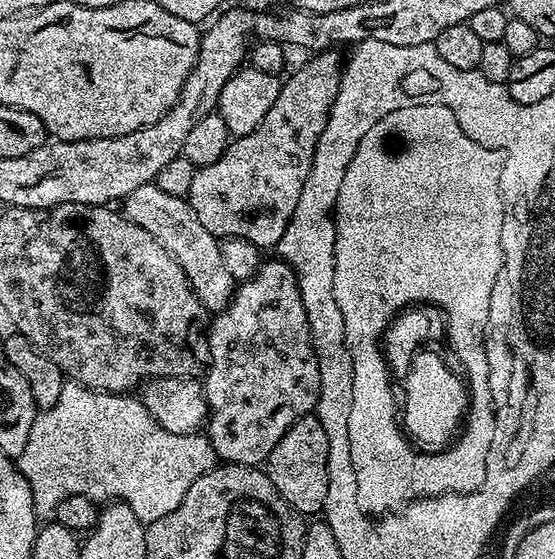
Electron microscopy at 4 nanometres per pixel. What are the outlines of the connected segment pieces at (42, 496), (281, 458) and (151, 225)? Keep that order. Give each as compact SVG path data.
M66 382L58 402L37 415L34 426L30 426L30 438L26 438L26 450L14 460L30 486L37 517L55 517L62 498L82 494L97 502L128 504L140 523L147 526L170 514L170 510L186 498L186 490L194 486L196 479L216 467L218 457L207 435L183 436L162 430L146 410L143 399L136 397L135 400L134 397L132 394L98 392L84 384Z
M316 415L298 418L298 422L278 438L278 444L268 455L266 471L270 482L274 482L274 490L286 498L295 512L305 518L311 517L311 512L323 513L328 493L328 439Z
M153 182L146 186L138 186L134 194L125 196L122 212L130 222L142 226L146 234L153 236L167 252L171 252L178 266L182 266L194 294L209 313L218 313L228 305L232 299L234 281L222 262L220 240L214 234L210 234L210 230L206 230L202 222L198 222L185 197L166 194L166 190L162 190Z

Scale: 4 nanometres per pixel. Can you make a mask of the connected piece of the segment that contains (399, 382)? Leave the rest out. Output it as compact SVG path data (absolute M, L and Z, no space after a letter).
M420 356L416 360L416 364L402 374L402 378L392 378L391 386L389 397L393 425L406 448L409 448L417 456L439 456L454 445L461 444L461 440L468 431L473 402L468 381L457 364L448 361L446 356Z

